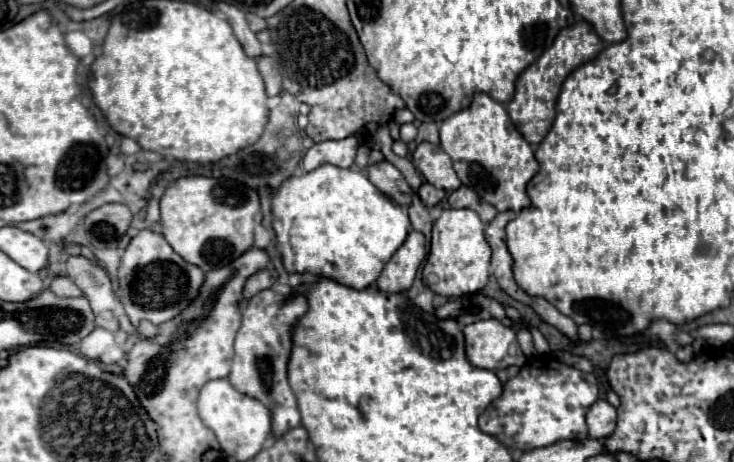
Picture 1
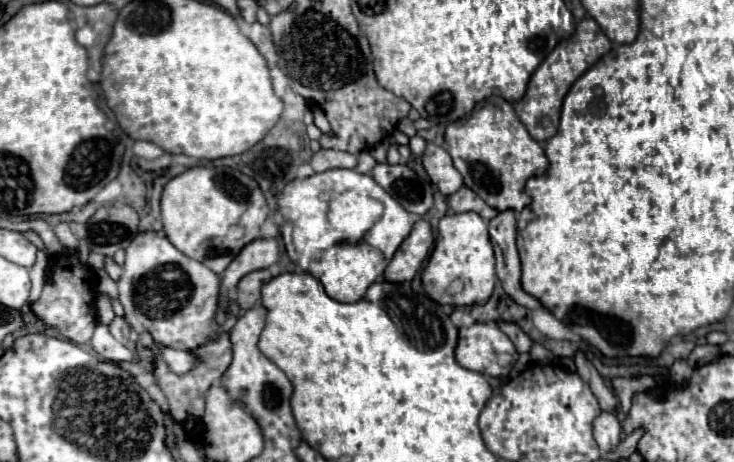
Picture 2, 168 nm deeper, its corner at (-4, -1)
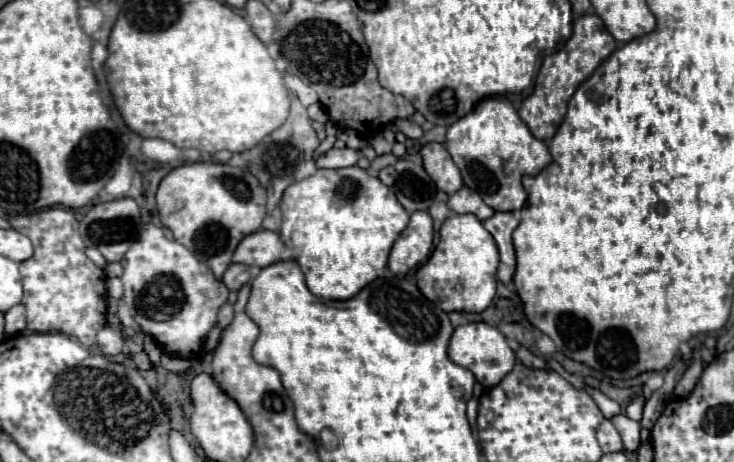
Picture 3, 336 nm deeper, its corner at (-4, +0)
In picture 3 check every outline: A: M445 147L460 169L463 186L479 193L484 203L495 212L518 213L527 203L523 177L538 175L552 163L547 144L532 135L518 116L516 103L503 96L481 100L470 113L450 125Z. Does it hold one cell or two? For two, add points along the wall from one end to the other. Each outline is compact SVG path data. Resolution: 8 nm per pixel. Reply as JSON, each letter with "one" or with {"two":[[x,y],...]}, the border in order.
{"A":"one"}

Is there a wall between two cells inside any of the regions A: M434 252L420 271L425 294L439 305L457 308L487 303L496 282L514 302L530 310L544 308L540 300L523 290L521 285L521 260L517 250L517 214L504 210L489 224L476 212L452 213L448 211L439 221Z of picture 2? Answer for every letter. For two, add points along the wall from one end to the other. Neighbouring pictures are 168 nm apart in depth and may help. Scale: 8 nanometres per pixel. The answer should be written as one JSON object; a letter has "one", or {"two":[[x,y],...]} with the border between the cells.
{"A":{"two":[[488,224],[488,237],[494,255],[494,271],[497,281]]}}

